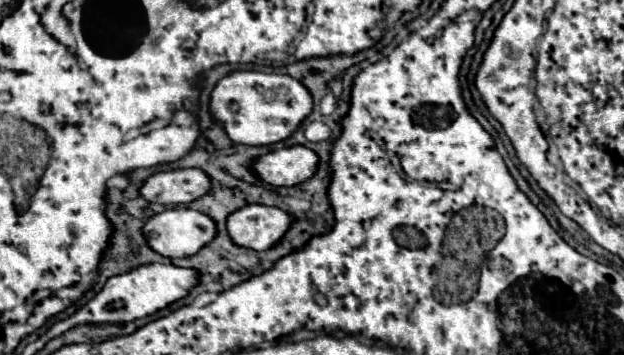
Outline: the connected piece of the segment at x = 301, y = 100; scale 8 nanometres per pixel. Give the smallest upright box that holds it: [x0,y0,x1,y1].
[209,70,313,146]

